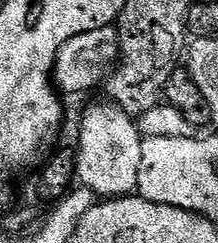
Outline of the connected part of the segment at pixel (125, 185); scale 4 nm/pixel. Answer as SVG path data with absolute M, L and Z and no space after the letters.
M92 106L80 122L80 146L76 150L76 177L81 187L92 189L101 199L131 195L138 184L138 168L142 164L142 135L137 119L121 106Z

